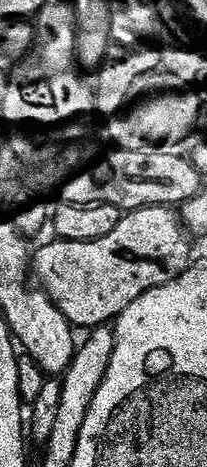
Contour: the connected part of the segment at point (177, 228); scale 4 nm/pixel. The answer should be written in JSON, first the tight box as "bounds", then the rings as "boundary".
{"bounds":[32,207,191,330],"boundary":[[[173,207],[141,208],[125,213],[108,238],[96,238],[96,242],[51,239],[51,244],[33,253],[32,268],[37,279],[39,276],[43,280],[50,299],[60,302],[70,323],[93,330],[117,321],[136,298],[172,282],[191,267],[190,240],[185,231]]]}

